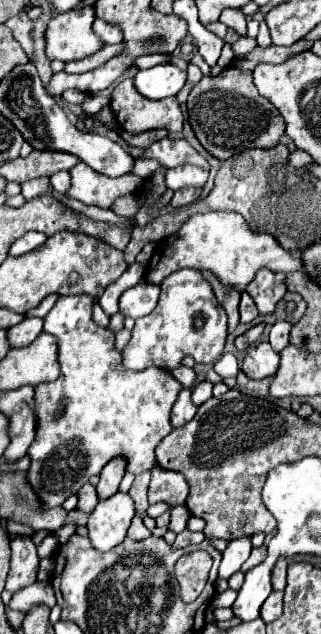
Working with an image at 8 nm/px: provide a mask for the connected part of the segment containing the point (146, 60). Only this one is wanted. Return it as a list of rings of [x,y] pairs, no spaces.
[[[151,54],[151,55],[144,55],[138,57],[133,66],[136,66],[138,69],[148,69],[158,64],[167,63],[169,62],[169,54]]]

